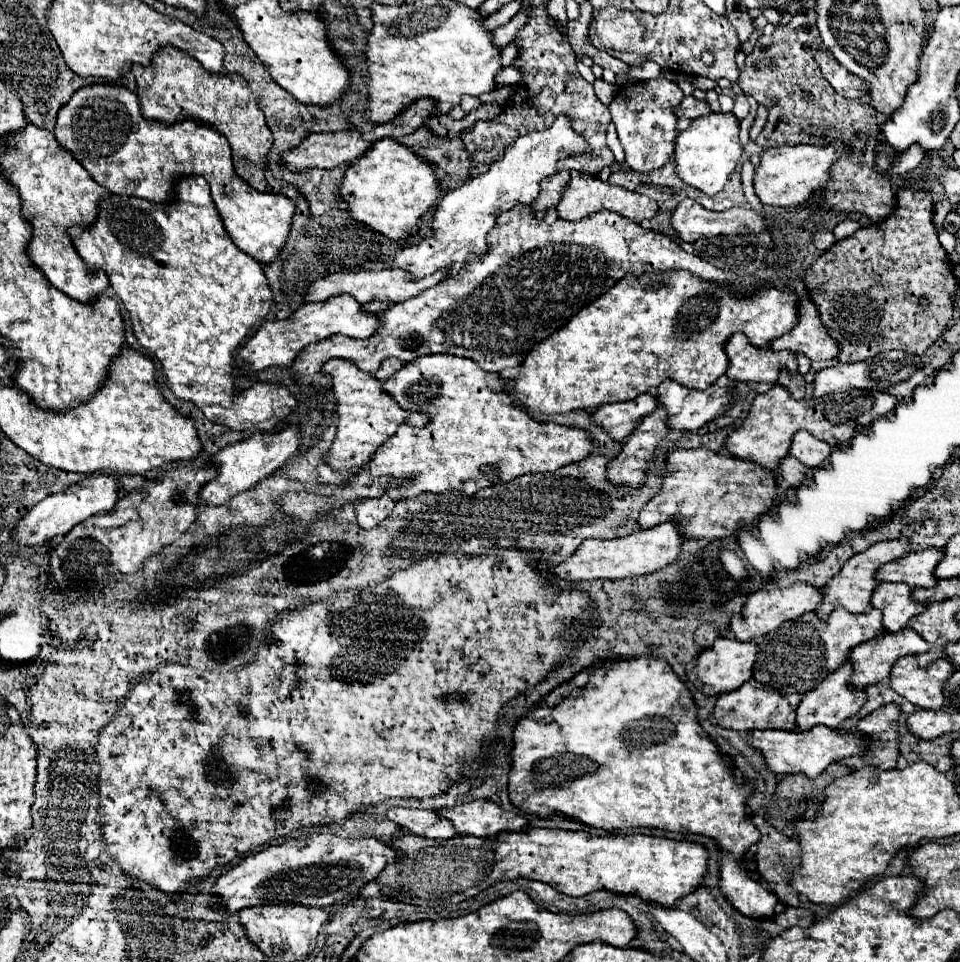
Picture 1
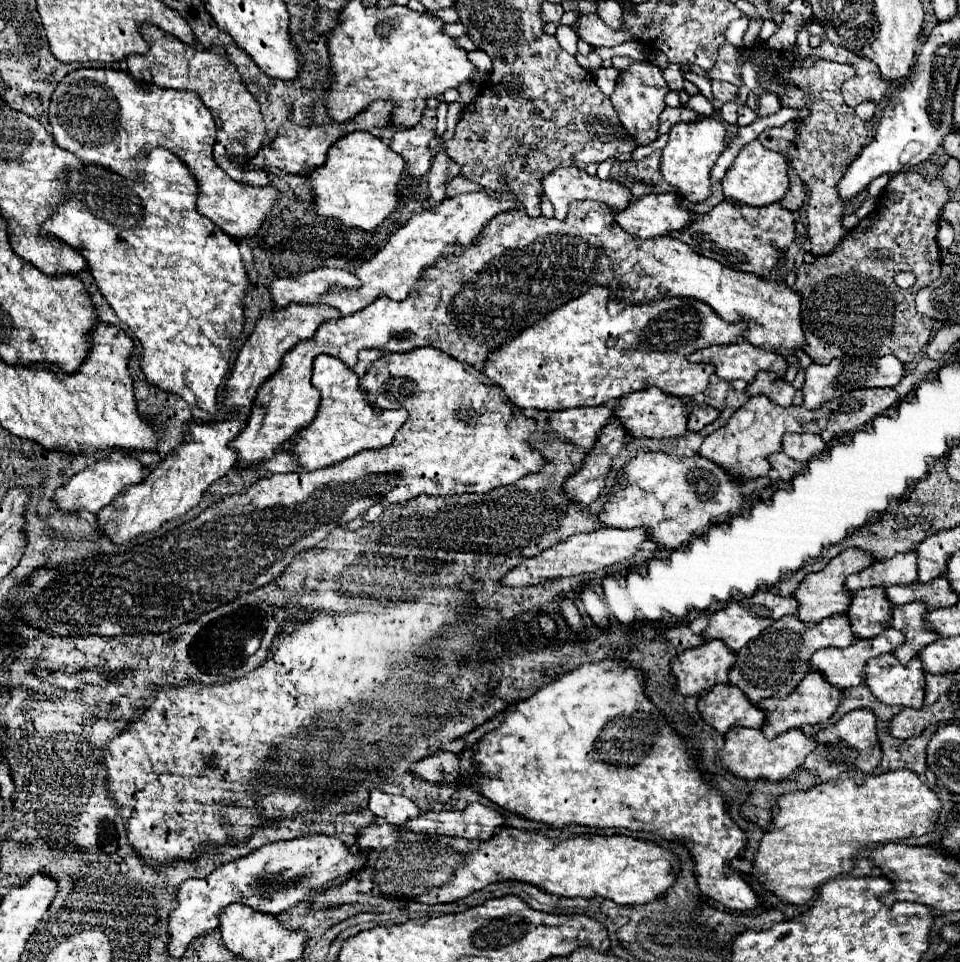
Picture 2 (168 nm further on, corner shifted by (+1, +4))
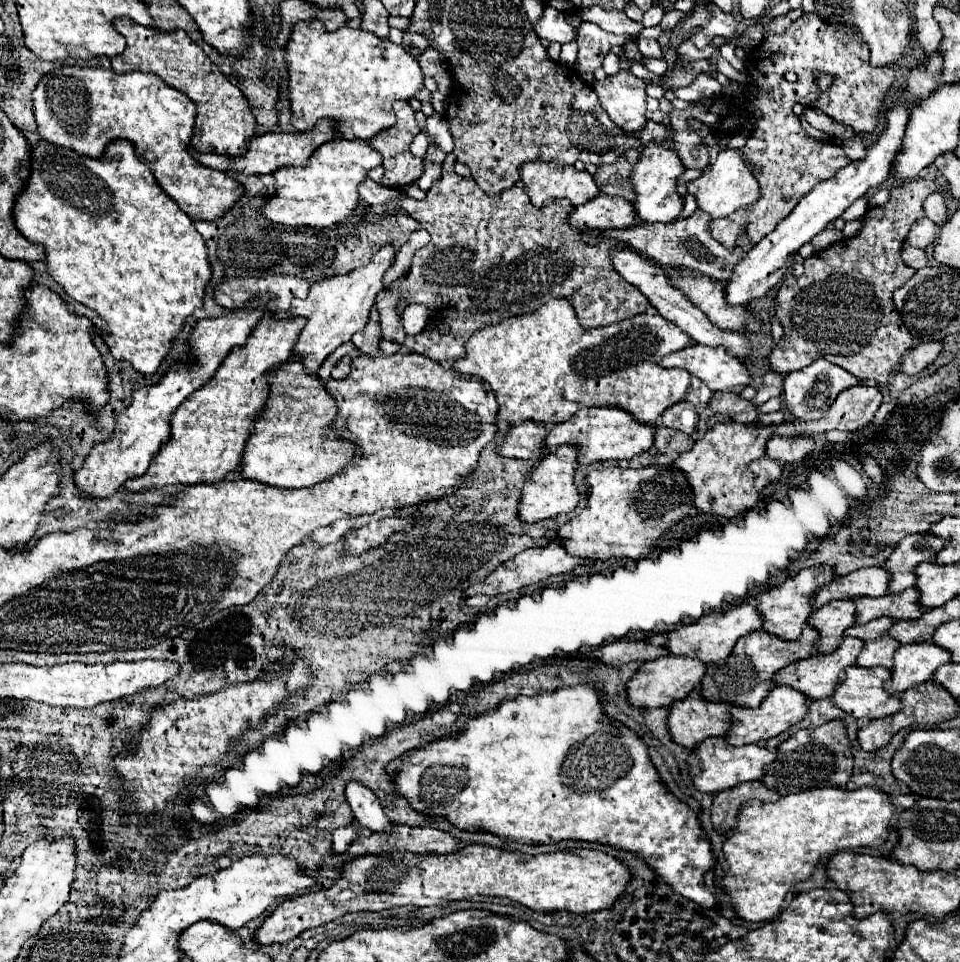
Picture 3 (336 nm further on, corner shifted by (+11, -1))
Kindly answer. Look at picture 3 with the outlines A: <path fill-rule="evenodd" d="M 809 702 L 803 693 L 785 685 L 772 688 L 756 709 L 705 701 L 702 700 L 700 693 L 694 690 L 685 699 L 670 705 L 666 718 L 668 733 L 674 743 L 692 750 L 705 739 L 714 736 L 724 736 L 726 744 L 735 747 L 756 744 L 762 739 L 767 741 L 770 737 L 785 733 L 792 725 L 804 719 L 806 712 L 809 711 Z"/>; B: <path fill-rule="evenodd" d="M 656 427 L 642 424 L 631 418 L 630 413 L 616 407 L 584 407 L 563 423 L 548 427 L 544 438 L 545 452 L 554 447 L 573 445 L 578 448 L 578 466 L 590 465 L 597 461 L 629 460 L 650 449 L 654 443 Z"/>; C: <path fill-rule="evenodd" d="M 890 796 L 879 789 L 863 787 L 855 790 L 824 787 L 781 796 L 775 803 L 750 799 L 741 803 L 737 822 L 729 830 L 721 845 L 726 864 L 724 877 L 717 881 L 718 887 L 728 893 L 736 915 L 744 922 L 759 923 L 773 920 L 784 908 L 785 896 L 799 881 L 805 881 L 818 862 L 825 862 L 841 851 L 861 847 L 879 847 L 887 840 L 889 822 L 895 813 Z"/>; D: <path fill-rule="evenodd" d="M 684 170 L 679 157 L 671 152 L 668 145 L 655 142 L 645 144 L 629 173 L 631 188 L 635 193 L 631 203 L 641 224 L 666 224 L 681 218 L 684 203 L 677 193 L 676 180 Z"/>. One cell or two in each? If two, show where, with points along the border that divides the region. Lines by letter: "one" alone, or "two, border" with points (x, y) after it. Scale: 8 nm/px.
A: two, border (730, 705), (728, 709), (730, 728), (724, 736)
B: one
C: one
D: one

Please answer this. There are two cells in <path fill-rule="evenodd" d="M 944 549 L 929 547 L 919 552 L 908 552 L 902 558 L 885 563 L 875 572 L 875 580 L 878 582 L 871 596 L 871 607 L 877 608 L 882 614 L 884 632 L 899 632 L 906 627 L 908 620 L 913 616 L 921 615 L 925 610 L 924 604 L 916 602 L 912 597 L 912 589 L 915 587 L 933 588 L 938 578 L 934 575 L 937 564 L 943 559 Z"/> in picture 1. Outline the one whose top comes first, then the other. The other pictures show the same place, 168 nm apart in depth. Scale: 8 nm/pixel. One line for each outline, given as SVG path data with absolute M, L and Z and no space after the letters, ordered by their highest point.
M929 547L919 552L908 552L902 558L885 563L875 572L878 583L891 582L915 587L933 588L938 578L934 575L937 564L943 559L944 549Z
M882 582L878 583L871 596L871 607L877 608L882 614L884 632L899 632L906 627L908 620L913 616L921 615L925 610L924 604L916 602L912 597L912 587L903 583Z

